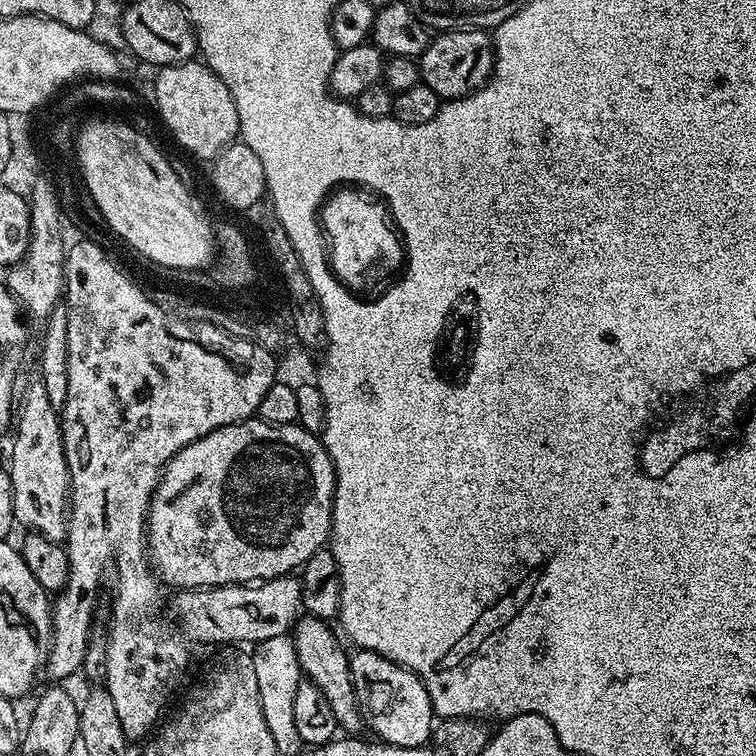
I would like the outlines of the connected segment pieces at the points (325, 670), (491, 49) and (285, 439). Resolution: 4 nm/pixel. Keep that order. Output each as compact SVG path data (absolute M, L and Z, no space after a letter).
M304 614L296 620L290 632L290 647L294 653L295 663L300 664L303 675L330 702L330 710L334 710L334 718L345 733L356 734L359 728L365 727L364 717L360 714L360 705L356 703L356 683L352 680L352 661L349 653L344 653L340 645L341 637L332 633L333 625L327 620L319 620Z
M482 28L441 31L429 39L426 50L418 57L421 81L426 86L430 86L430 90L434 90L434 94L438 94L441 101L457 100L470 95L472 92L477 92L492 77L492 67L495 61L496 50L493 37Z
M259 418L239 420L237 424L227 424L216 428L210 434L190 442L164 465L160 473L160 483L152 494L151 506L146 517L149 563L155 575L165 585L173 584L176 590L193 588L217 588L223 584L251 584L261 580L273 580L303 569L305 562L318 549L329 543L332 534L332 499L336 485L336 471L332 459L324 449L323 439L315 432L308 432L295 424L268 424Z

